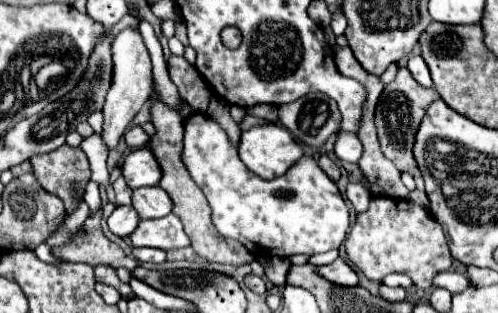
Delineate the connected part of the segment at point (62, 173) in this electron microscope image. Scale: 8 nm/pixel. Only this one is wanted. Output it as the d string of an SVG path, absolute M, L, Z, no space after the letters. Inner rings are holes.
M63 145L51 153L35 155L31 159L33 173L37 175L43 189L63 199L65 209L71 211L71 183L75 179L89 179L89 161L81 147Z

